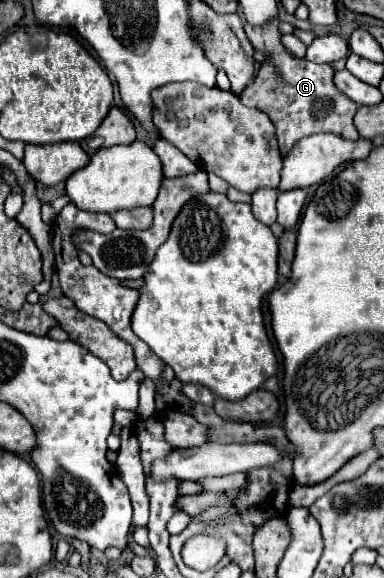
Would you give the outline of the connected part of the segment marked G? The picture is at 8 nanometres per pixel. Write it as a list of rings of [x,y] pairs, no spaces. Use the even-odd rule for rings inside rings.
[[[244,23],[244,30],[250,43],[256,49],[264,49],[272,59],[266,65],[262,65],[258,75],[246,85],[246,89],[240,95],[240,101],[246,107],[256,107],[270,117],[278,133],[278,147],[282,155],[286,155],[302,137],[314,135],[314,133],[332,131],[352,141],[360,137],[352,123],[354,113],[358,111],[358,105],[350,97],[340,93],[340,89],[336,89],[334,85],[336,71],[332,65],[318,65],[308,59],[302,59],[302,61],[294,59],[281,43],[278,25],[266,25],[260,29]]]

